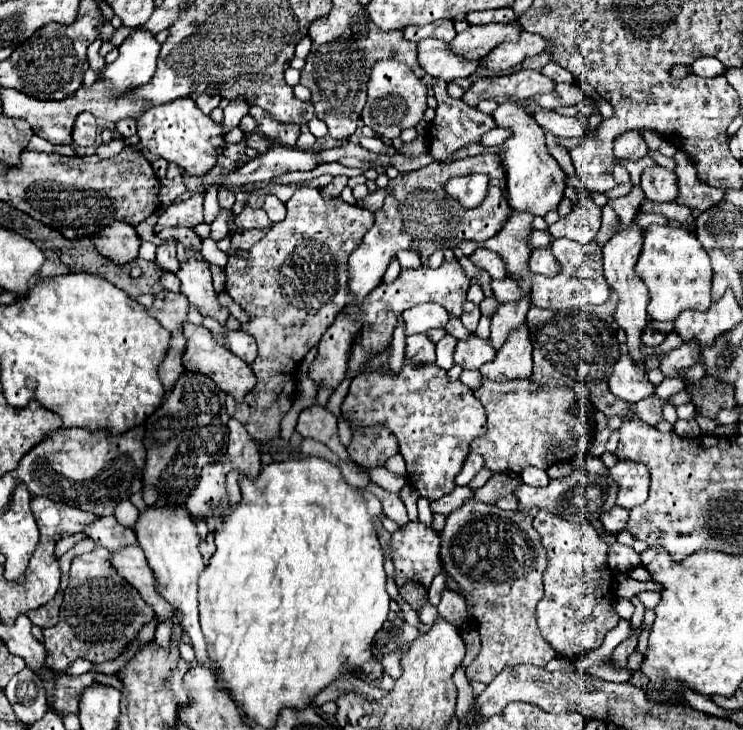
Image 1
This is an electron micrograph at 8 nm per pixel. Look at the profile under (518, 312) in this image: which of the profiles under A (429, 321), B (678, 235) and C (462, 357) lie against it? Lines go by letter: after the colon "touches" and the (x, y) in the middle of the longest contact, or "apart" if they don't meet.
A: apart
B: apart
C: touches (491, 345)

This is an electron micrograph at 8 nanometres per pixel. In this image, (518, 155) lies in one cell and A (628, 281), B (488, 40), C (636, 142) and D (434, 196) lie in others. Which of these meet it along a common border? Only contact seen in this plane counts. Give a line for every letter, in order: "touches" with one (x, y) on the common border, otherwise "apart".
A: apart
B: apart
C: apart
D: touches (505, 182)

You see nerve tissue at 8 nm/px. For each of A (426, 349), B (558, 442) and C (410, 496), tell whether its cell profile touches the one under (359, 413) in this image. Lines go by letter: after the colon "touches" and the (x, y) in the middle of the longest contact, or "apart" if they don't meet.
A: touches (419, 365)
B: touches (485, 420)
C: touches (414, 489)

